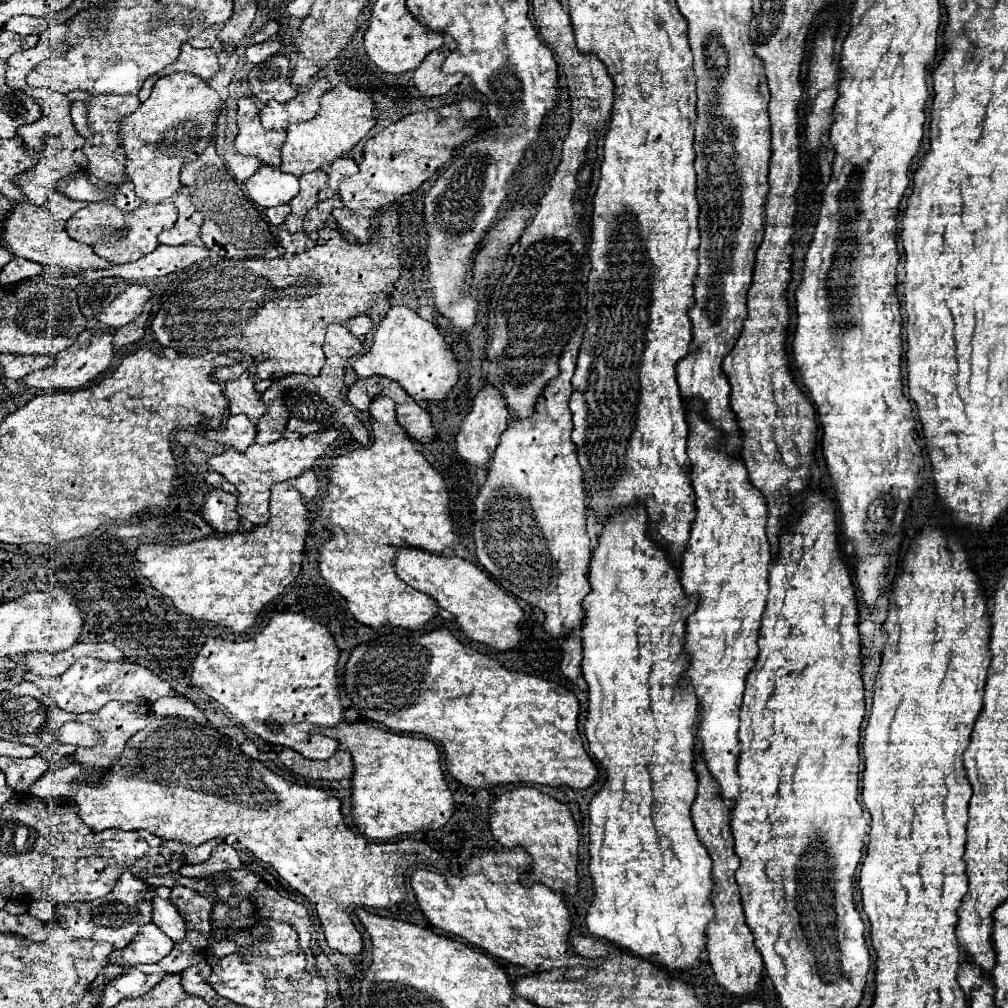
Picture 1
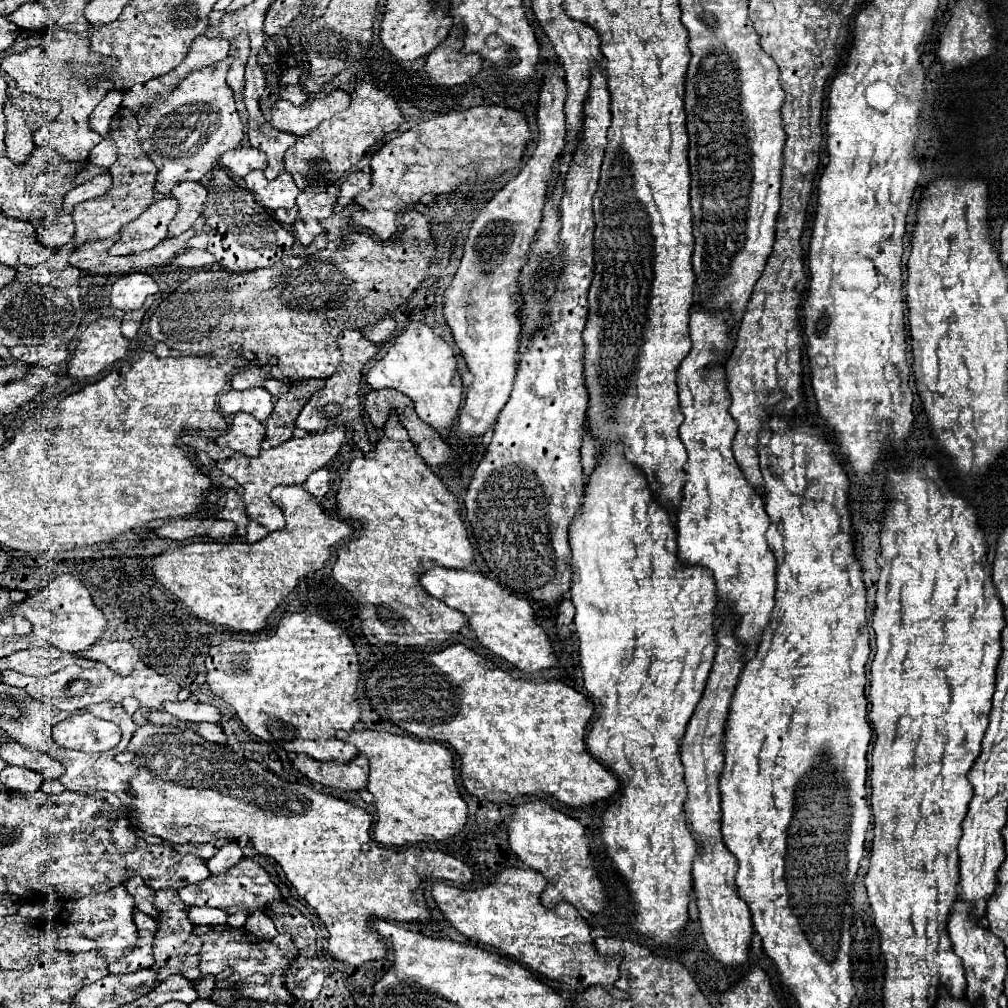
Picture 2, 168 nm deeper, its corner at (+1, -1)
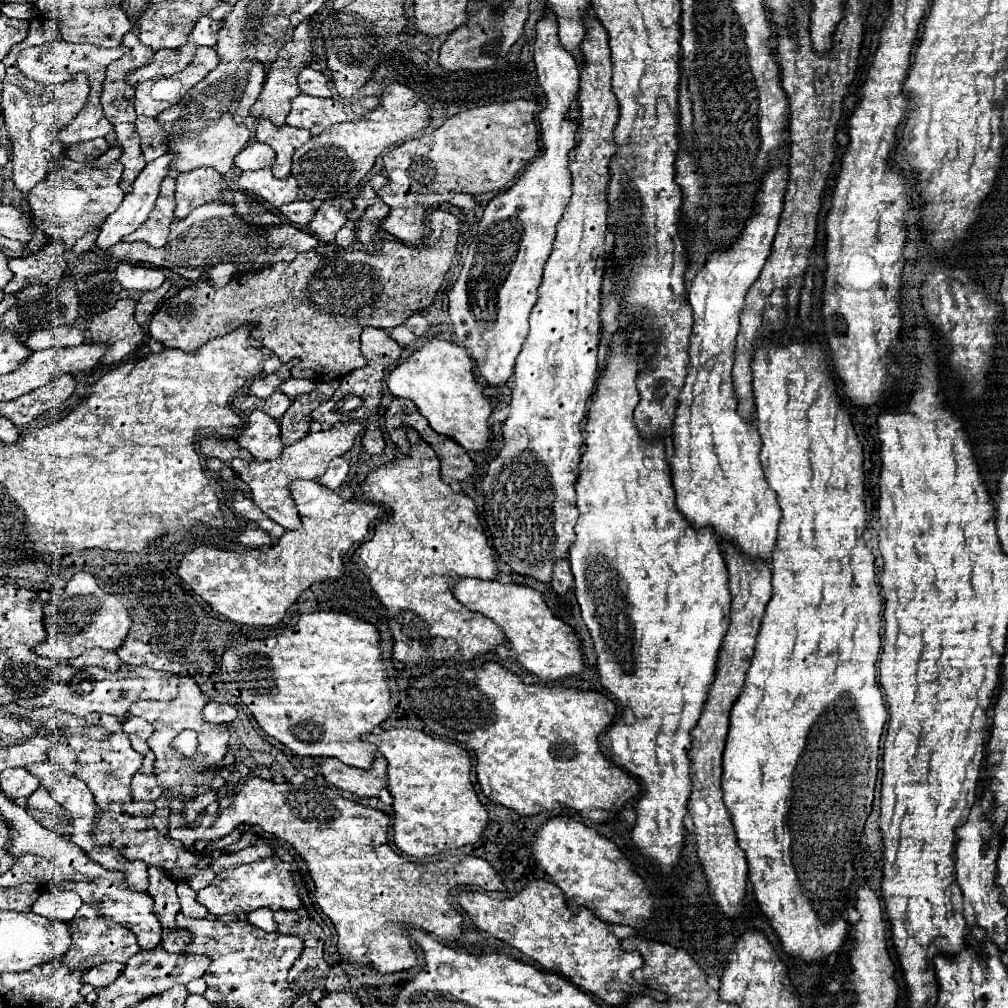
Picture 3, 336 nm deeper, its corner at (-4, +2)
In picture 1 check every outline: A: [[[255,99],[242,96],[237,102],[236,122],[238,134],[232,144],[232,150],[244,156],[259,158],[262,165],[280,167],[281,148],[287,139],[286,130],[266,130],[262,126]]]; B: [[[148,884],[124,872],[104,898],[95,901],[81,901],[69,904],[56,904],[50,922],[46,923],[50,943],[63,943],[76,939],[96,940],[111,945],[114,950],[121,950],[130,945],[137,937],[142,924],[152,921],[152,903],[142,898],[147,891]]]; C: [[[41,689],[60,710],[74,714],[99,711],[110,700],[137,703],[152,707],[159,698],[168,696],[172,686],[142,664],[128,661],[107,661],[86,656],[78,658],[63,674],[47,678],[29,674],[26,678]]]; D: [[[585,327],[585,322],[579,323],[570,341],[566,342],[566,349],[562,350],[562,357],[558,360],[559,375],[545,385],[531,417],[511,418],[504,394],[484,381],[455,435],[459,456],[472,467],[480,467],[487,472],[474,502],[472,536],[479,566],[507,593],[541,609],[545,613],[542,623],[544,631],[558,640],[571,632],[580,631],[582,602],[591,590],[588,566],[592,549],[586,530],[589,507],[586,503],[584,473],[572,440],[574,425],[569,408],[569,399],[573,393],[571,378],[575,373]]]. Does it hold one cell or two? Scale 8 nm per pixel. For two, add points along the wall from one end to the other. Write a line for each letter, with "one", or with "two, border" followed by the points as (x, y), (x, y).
A: one
B: one
C: one
D: two, border (511, 418), (500, 434), (498, 443), (490, 455), (487, 469)

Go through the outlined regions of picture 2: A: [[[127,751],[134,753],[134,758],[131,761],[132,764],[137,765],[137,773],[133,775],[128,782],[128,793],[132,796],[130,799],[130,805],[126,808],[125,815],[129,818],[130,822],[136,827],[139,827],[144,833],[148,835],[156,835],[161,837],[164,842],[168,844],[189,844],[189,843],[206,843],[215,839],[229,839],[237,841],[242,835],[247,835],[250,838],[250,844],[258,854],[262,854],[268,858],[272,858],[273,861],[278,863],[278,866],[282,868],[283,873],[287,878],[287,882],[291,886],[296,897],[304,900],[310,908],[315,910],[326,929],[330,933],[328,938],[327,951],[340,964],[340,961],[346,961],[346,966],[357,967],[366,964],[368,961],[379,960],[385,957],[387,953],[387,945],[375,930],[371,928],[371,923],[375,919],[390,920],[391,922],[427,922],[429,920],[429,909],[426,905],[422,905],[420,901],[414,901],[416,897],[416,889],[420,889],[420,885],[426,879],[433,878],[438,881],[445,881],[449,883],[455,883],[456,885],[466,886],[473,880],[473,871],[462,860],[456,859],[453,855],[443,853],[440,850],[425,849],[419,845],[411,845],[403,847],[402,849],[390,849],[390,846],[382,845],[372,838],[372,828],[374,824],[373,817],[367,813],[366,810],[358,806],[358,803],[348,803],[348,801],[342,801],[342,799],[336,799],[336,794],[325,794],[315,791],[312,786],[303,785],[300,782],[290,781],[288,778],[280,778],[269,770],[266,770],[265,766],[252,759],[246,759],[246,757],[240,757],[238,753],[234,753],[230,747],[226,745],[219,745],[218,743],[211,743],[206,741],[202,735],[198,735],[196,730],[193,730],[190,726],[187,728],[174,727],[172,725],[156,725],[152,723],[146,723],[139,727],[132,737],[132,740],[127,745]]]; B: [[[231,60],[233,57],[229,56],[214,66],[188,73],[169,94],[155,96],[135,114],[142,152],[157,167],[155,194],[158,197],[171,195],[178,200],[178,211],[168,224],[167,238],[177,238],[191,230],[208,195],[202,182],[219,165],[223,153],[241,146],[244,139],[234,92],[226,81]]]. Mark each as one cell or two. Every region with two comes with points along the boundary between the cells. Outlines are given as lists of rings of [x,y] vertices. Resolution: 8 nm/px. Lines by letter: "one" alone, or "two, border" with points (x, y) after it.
A: one
B: two, border (201, 182), (178, 182), (171, 189), (171, 194)

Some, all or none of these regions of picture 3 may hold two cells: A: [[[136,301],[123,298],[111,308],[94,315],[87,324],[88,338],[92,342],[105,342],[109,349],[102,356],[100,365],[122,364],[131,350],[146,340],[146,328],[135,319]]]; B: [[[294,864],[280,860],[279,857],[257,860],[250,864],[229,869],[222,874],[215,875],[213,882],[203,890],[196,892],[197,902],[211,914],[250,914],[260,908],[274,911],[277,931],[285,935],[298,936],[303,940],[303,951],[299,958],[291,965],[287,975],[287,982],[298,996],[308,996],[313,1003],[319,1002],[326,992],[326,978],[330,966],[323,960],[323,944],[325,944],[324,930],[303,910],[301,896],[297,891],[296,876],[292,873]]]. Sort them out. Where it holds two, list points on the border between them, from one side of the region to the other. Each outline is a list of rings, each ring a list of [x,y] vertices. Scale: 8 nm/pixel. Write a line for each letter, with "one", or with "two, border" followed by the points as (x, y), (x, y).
A: one
B: two, border (302, 910), (276, 909), (274, 911)

